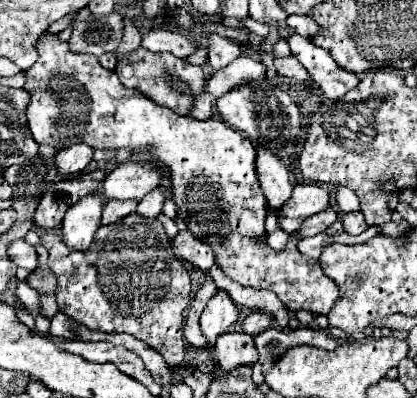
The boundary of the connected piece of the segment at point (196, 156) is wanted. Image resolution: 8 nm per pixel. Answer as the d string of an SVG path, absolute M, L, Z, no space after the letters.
M42 34L38 36L38 60L34 66L26 70L26 84L30 92L30 102L26 108L28 128L32 138L38 144L50 144L54 148L68 148L70 144L88 144L90 148L102 150L132 150L130 160L134 162L152 162L164 164L170 172L170 190L172 200L178 206L178 218L186 222L188 230L206 240L210 248L214 248L216 264L222 272L238 282L240 286L256 288L256 290L272 290L292 312L308 310L310 314L328 314L334 302L338 300L338 286L334 280L324 276L318 260L302 256L298 252L298 242L302 240L298 232L290 234L290 240L284 250L276 252L266 242L264 222L266 216L278 214L278 208L270 208L268 200L260 188L258 170L256 170L256 146L244 138L240 132L228 128L224 122L216 118L194 120L192 116L180 116L170 108L154 104L150 98L144 98L136 88L126 88L114 70L106 70L100 66L96 56L70 52L70 44L62 42L58 34Z

